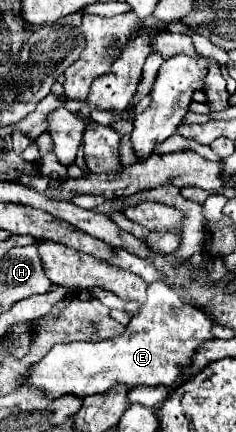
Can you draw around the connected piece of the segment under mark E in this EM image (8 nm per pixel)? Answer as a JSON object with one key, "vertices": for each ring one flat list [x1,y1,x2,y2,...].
{"vertices":[[152,283,148,287,148,299,138,309,138,315,126,325,118,337,102,341,72,341,56,345,42,361,34,363,26,375,24,385,42,391,42,397,54,401,64,395,88,397,108,391,114,383,126,385,172,385,178,373,190,365,194,351,210,335,210,319,184,303,164,283]]}

